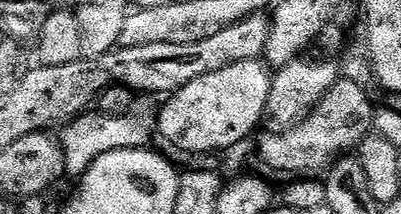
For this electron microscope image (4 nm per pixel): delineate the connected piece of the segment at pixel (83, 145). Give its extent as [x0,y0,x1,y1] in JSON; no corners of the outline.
[61,97,157,177]

